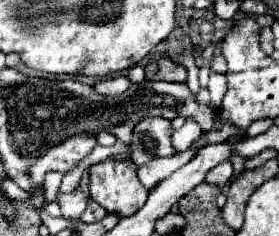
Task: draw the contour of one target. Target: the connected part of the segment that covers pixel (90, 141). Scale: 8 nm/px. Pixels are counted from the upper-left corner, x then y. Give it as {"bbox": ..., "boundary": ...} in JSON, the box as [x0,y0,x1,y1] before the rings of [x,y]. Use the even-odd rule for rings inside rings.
{"bbox":[29,134,97,210],"boundary":[[[73,134],[59,142],[57,146],[51,146],[37,162],[29,166],[29,176],[33,182],[31,190],[31,202],[37,210],[43,208],[43,184],[47,172],[61,172],[67,174],[73,168],[79,166],[83,158],[91,154],[91,150],[97,146],[97,138],[93,134]]]}

